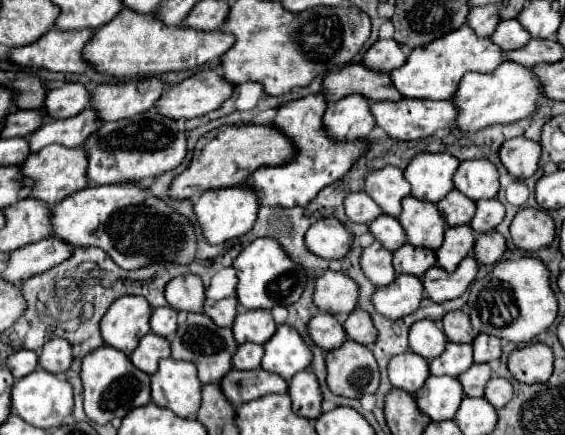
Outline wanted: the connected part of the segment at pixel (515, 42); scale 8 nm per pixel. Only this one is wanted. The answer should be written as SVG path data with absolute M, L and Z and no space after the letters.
M509 19L509 21L501 21L489 39L495 45L499 45L503 51L513 51L525 45L525 41L529 41L531 37L529 33L525 33L525 29L521 29L521 25L515 19Z

